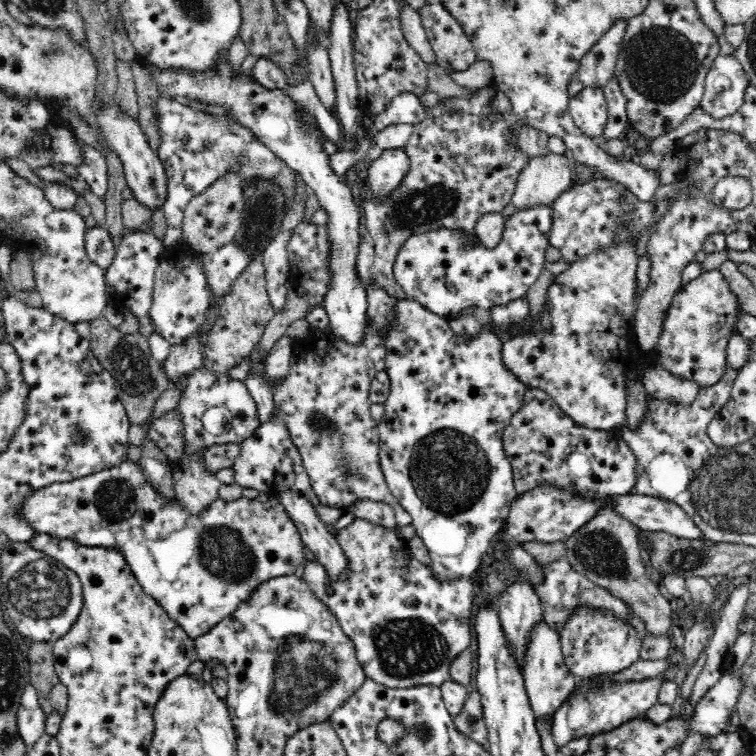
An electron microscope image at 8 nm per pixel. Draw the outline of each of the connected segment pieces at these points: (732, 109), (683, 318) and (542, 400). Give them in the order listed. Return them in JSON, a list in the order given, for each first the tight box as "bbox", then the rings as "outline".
[{"bbox":[700,54,749,120],"outline":[[[719,54],[706,76],[700,106],[708,116],[716,120],[732,116],[742,106],[749,84],[739,60],[735,56]]]},{"bbox":[645,270,746,388],"outline":[[[719,270],[706,271],[676,292],[664,320],[663,336],[645,362],[662,363],[664,369],[696,380],[700,388],[716,384],[727,369],[728,338],[737,332],[737,323],[744,314],[746,311],[726,276]]]},{"bbox":[503,387,636,502],"outline":[[[526,387],[523,399],[517,411],[503,428],[503,451],[512,466],[515,491],[522,496],[540,486],[553,486],[565,490],[575,498],[589,498],[602,502],[610,495],[626,495],[634,491],[636,464],[635,456],[628,443],[623,439],[619,428],[593,429],[578,425],[560,407],[539,388]]]}]

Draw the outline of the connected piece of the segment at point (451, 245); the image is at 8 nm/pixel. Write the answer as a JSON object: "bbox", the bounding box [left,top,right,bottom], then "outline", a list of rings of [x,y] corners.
{"bbox":[392,204,554,319],"outline":[[[534,204],[530,208],[516,209],[510,218],[504,220],[502,238],[493,247],[484,245],[478,234],[469,234],[464,228],[442,226],[438,230],[414,233],[400,246],[392,273],[397,285],[410,299],[445,319],[468,313],[473,307],[488,308],[490,305],[507,303],[516,297],[524,296],[546,268],[546,254],[551,246],[554,216],[553,204]]]}

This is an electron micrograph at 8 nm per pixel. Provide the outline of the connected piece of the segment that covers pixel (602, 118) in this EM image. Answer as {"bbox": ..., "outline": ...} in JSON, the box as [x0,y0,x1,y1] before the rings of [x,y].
{"bbox":[569,87,608,140],"outline":[[[585,87],[580,94],[571,97],[569,111],[586,136],[594,140],[602,138],[608,124],[608,105],[602,88]]]}

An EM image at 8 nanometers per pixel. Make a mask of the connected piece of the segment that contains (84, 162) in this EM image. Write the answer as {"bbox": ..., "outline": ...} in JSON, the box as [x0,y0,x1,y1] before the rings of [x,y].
{"bbox":[76,138,108,198],"outline":[[[77,138],[76,141],[81,158],[76,165],[76,172],[87,182],[92,192],[104,198],[108,190],[107,162],[104,153],[94,145],[86,144]]]}

